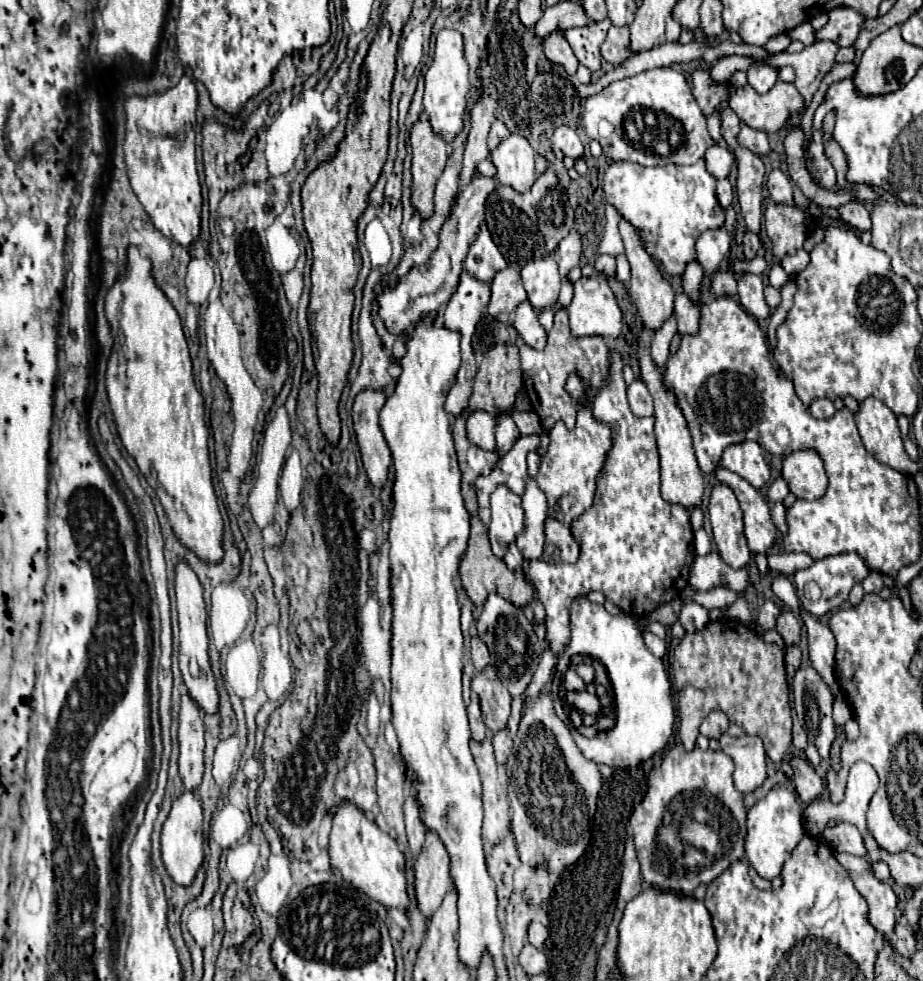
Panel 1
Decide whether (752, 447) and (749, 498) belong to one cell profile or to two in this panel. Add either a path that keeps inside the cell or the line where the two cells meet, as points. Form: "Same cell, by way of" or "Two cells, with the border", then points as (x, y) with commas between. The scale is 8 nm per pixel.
Two cells, with the border (719, 465), (722, 465), (722, 468), (726, 468), (730, 472), (735, 472), (744, 480), (747, 480), (756, 490), (759, 490)

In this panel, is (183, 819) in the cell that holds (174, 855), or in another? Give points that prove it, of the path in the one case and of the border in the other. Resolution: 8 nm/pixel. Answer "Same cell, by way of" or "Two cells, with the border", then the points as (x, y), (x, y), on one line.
Same cell, by way of (177, 837)

